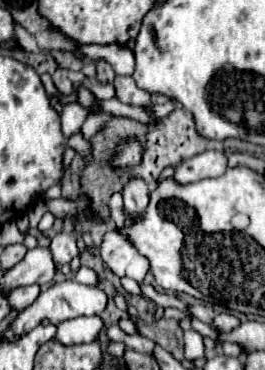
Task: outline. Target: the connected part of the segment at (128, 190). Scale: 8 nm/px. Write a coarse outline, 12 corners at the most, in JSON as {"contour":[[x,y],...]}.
{"contour":[[143,178],[127,180],[121,194],[129,216],[149,204]]}

